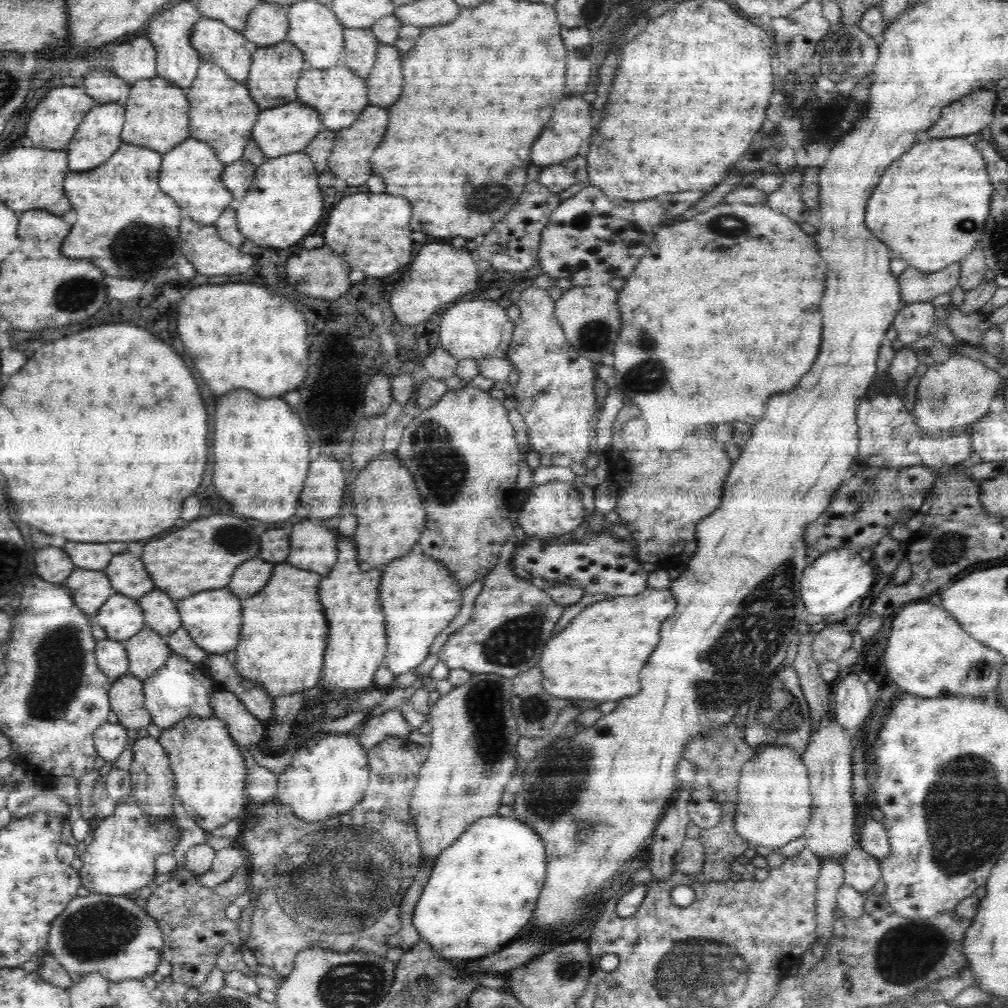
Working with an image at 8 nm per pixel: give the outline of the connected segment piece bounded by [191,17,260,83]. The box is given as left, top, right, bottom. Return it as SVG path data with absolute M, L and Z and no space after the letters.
M202 17L191 30L191 46L198 51L202 60L220 65L232 79L241 83L246 83L248 80L252 54L260 47L250 42L243 33L230 28L221 20L208 17Z

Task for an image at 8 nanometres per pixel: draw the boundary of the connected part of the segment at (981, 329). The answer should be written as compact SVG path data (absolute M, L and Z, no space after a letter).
M951 303L947 306L949 315L946 324L952 331L954 339L957 342L963 341L971 346L979 347L990 323L989 316L980 311L962 314L962 311L958 307L954 308Z

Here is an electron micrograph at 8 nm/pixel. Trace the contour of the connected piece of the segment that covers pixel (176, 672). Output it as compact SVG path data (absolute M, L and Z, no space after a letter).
M172 653L166 664L152 675L143 682L144 702L150 717L152 717L152 723L160 729L173 727L186 716L201 718L215 716L209 701L210 696L214 693L212 690L213 679L200 670L199 664L191 662L180 654Z

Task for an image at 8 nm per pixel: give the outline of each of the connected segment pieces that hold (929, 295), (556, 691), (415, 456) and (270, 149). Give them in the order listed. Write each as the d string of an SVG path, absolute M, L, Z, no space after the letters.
M952 263L943 270L924 273L917 268L908 267L897 276L902 305L915 302L930 301L939 294L950 293L959 286L961 278L960 264Z
M648 587L634 596L616 596L589 604L570 624L544 646L539 667L544 673L543 688L563 700L620 700L640 692L640 670L660 642L660 626L676 610L676 599L670 589Z
M467 385L459 390L448 389L434 406L421 411L421 413L415 416L406 427L402 428L403 433L401 435L400 448L398 448L397 456L399 456L401 463L408 469L408 472L412 474L412 478L416 480L416 488L420 492L422 502L424 502L424 508L426 508L426 528L422 530L420 538L418 540L418 549L421 553L441 562L451 574L451 577L458 583L461 590L466 590L472 582L477 580L478 577L486 576L488 572L492 571L498 564L499 554L502 550L502 545L507 538L513 533L517 532L517 527L512 524L512 518L508 518L508 512L486 512L488 506L492 506L500 494L506 494L508 490L514 488L514 482L518 470L520 470L520 460L526 456L520 444L515 439L514 427L508 420L508 410L502 403L493 398L489 391L484 391L478 387Z
M296 100L276 108L261 110L252 128L252 137L262 149L264 156L269 159L304 151L311 144L311 140L325 129L324 123L320 122L318 111Z

